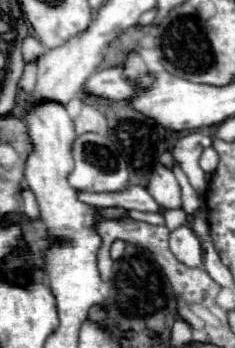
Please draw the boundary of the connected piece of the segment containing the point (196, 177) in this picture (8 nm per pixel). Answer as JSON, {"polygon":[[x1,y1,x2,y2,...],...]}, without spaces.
{"polygon":[[190,133,186,137,182,137,176,147,172,149,172,155,174,155,174,161,180,163,180,167,188,179,193,179,192,185,196,189,198,195,202,195,206,191,206,173,200,169,198,165,198,159,202,155,202,151,206,147,212,145,212,137,210,135,204,135,204,133]]}

